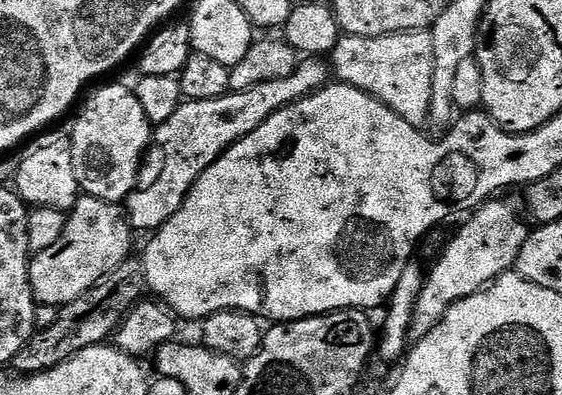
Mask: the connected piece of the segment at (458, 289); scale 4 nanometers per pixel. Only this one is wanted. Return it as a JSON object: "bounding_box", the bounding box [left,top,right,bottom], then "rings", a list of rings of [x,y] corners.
{"bounding_box":[411,199,529,339],"rings":[[[492,199],[483,202],[471,217],[451,237],[451,242],[443,249],[443,254],[435,261],[435,266],[426,274],[421,293],[415,304],[415,314],[411,324],[411,337],[418,339],[429,335],[457,302],[486,289],[492,281],[514,266],[519,257],[519,248],[525,243],[529,225],[519,218],[519,209],[511,201]]]}

